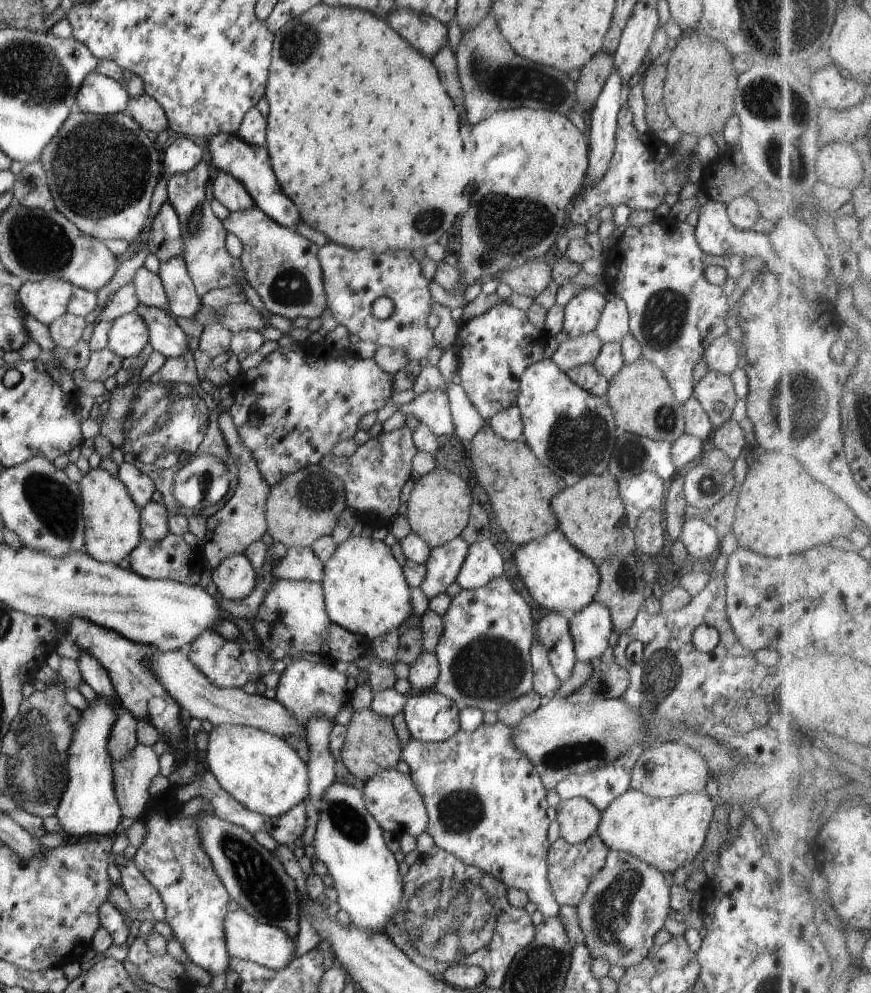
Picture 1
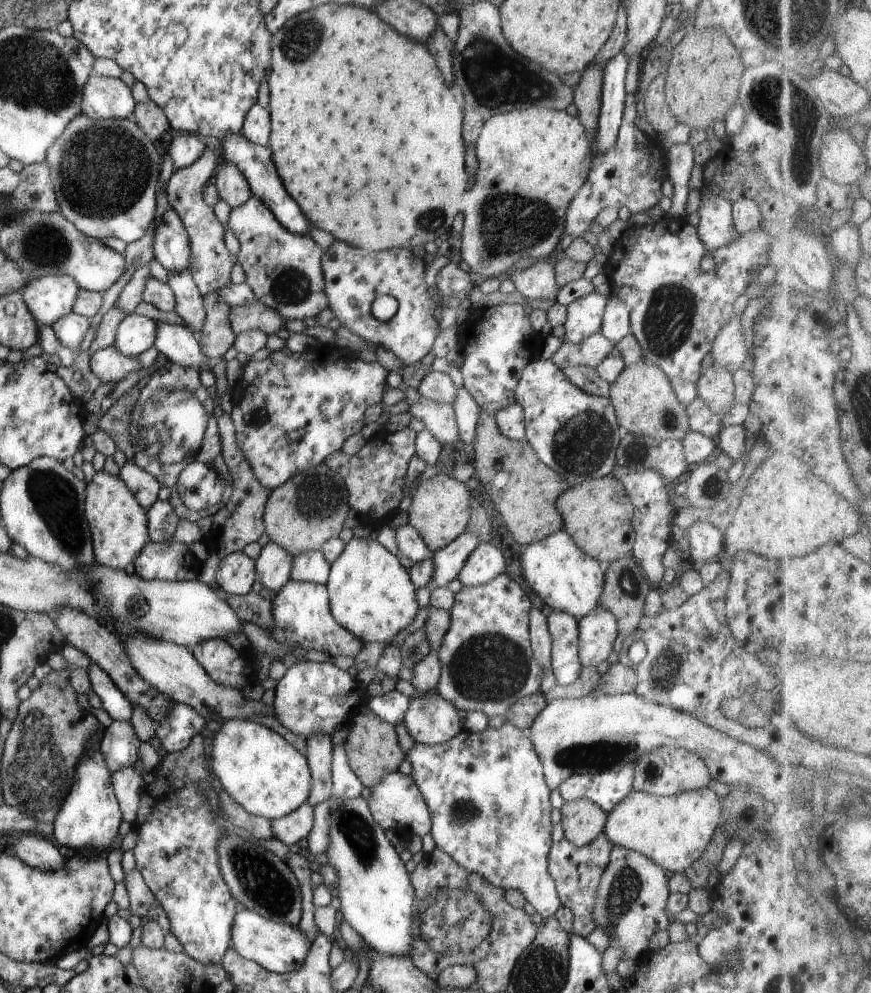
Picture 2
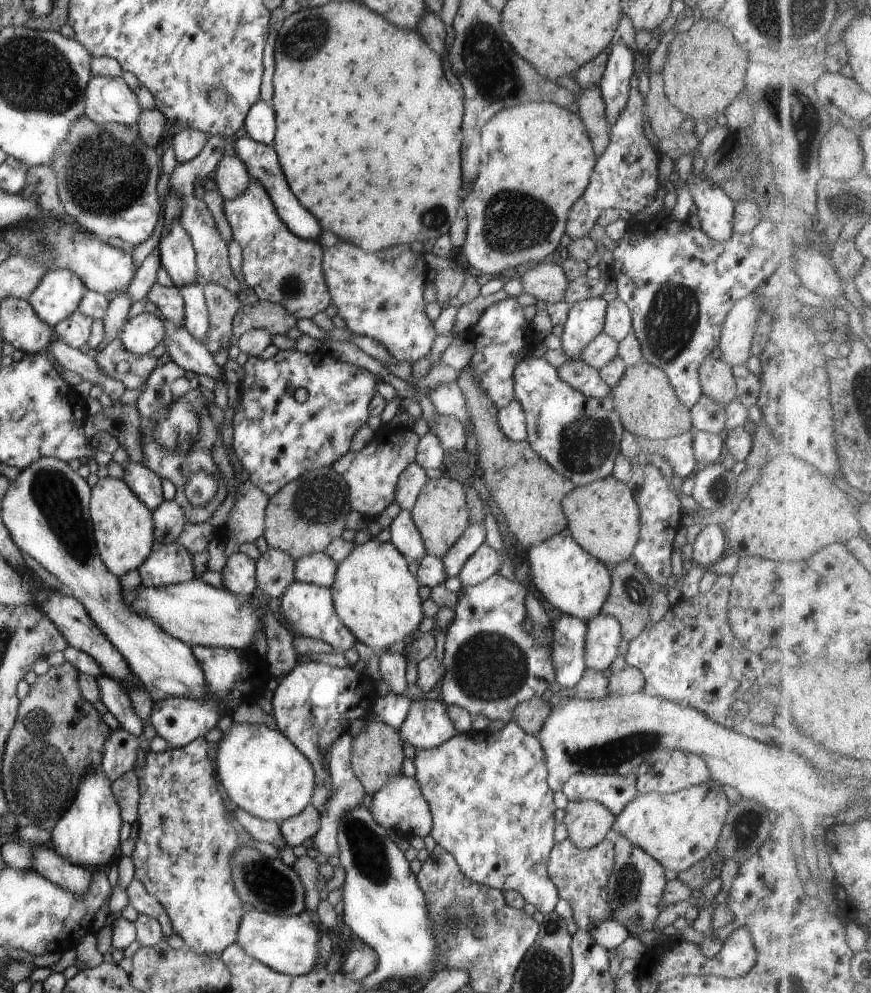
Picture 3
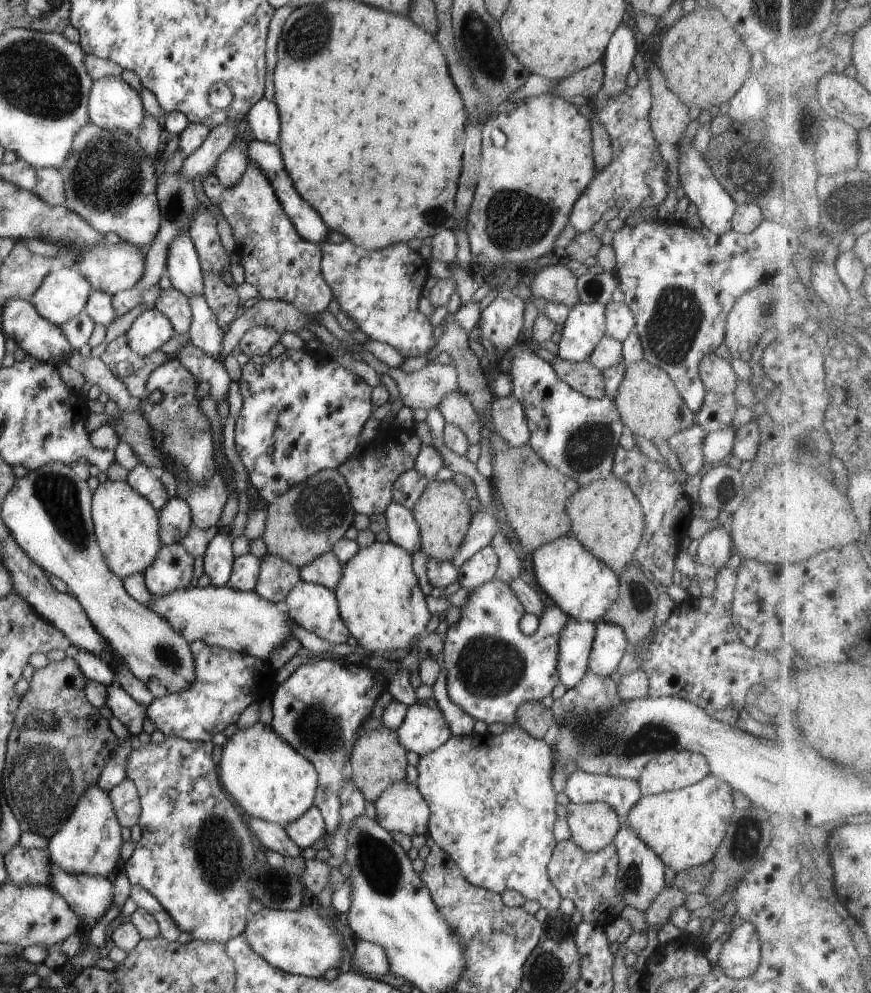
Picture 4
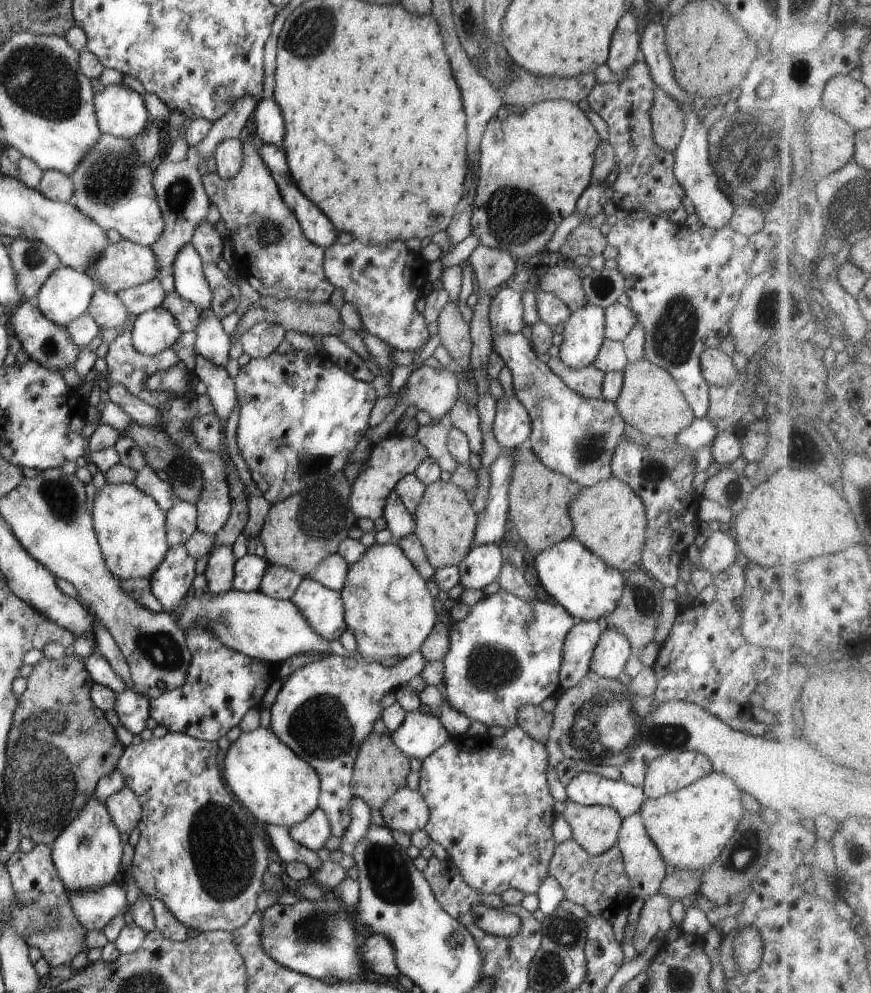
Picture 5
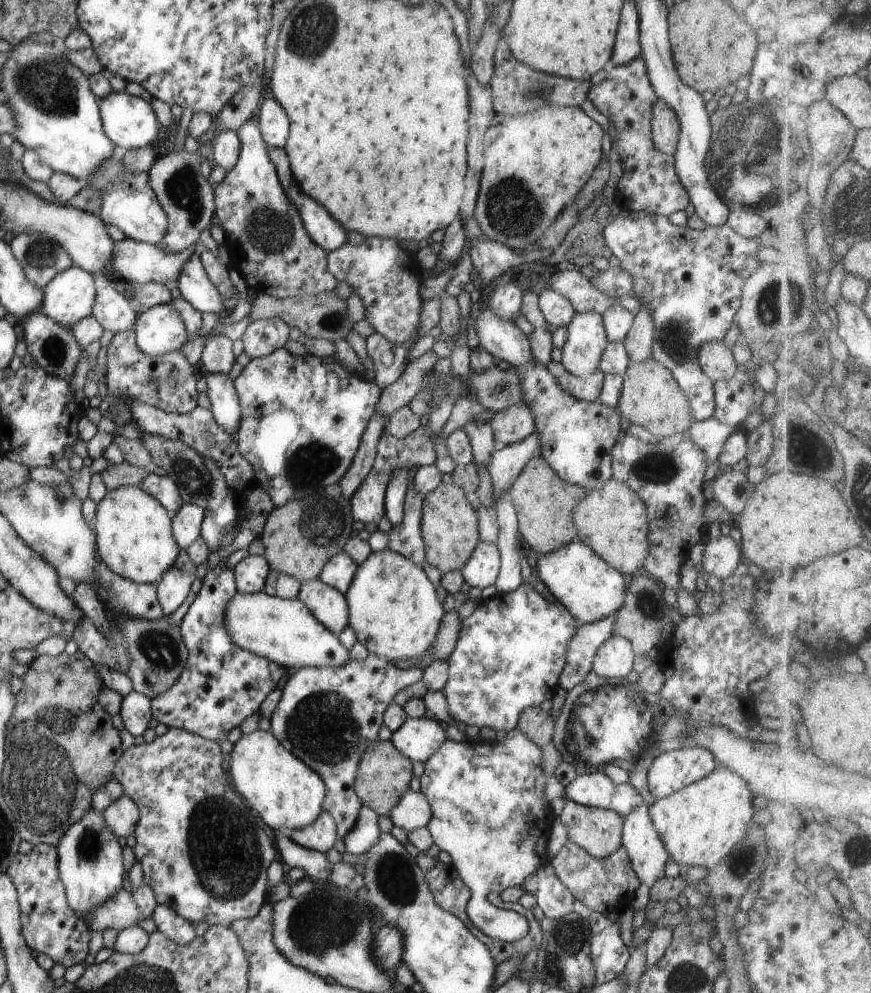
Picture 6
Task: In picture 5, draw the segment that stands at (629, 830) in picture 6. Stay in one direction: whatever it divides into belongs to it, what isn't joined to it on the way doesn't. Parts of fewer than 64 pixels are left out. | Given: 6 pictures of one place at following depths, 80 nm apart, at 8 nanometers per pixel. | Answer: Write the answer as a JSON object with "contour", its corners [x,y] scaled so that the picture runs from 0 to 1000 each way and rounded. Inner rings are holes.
{"contour":[[[735,818],[715,825],[706,851],[714,859],[716,874],[722,885],[721,898],[726,902],[726,908],[729,906],[742,908],[749,901],[757,898],[765,877],[762,863],[758,860],[755,853],[746,846],[745,840],[742,840]]]}

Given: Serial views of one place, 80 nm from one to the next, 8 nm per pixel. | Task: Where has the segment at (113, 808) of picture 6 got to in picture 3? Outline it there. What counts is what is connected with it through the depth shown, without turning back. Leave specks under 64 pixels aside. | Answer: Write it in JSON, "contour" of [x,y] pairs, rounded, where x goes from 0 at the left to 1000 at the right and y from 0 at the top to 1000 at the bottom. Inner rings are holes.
{"contour":[[[148,775],[127,788],[127,795],[139,814],[141,827],[150,831],[157,828],[157,814],[162,804],[160,781],[154,775]]]}

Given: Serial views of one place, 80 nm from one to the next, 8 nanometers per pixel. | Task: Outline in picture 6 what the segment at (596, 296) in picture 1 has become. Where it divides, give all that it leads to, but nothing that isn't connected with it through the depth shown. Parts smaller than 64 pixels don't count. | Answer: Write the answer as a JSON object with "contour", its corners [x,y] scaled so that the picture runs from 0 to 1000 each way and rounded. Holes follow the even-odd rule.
{"contour":[[[675,313],[661,315],[651,326],[652,339],[645,352],[645,369],[654,377],[672,380],[688,371],[693,350],[699,345],[692,317]]]}

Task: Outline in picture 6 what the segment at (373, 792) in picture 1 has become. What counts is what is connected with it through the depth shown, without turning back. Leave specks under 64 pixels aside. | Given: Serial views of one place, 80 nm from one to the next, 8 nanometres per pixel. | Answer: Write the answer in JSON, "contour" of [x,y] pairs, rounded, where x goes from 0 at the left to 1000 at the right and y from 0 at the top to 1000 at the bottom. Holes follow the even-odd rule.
{"contour":[[[468,795],[444,820],[451,832],[459,832],[467,839],[488,833],[496,824],[496,813],[482,797]]]}

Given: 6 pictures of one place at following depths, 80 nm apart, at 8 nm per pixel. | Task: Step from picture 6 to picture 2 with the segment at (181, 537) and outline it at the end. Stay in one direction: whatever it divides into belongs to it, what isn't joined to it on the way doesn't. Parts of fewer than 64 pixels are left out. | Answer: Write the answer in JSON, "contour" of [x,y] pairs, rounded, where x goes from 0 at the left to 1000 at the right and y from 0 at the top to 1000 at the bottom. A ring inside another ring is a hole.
{"contour":[[[180,504],[170,512],[168,518],[172,545],[187,547],[199,542],[200,533],[207,523],[193,504]]]}

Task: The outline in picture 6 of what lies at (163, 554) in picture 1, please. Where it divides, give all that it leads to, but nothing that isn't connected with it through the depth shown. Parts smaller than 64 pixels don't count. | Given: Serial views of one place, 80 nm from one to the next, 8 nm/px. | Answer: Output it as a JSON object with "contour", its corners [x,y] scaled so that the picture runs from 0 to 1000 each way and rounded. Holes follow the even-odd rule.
{"contour":[[[207,553],[196,571],[178,586],[181,606],[191,621],[211,606],[218,590],[225,582],[225,569],[216,560],[214,553]]]}

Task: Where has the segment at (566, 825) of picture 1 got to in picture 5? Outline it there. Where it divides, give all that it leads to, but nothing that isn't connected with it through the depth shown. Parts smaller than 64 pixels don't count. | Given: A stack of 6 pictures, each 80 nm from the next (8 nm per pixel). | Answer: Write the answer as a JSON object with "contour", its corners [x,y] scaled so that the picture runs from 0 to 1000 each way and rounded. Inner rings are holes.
{"contour":[[[654,806],[648,808],[650,815],[645,819],[656,832],[658,845],[679,861],[688,861],[701,855],[708,847],[715,824],[703,813],[689,811],[667,811]]]}

